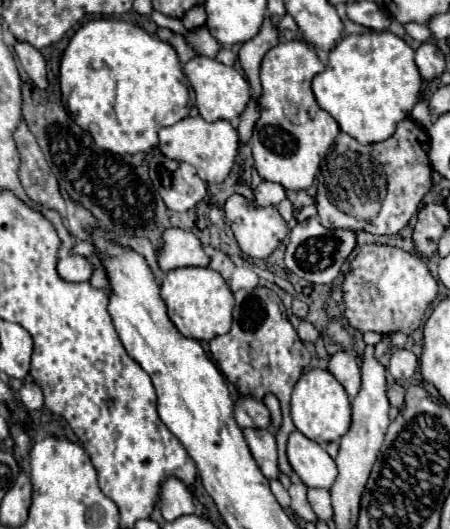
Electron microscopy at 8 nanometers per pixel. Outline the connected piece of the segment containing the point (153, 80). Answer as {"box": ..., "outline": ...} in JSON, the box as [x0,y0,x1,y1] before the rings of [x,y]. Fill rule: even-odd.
{"box":[60,18,190,156],"outline":[[[94,18],[82,24],[66,46],[60,62],[62,102],[70,116],[80,128],[92,134],[96,146],[120,156],[148,152],[158,144],[160,128],[172,126],[188,116],[190,94],[183,82],[185,78],[176,50],[168,46],[168,42],[150,36],[136,24],[116,18]]]}

